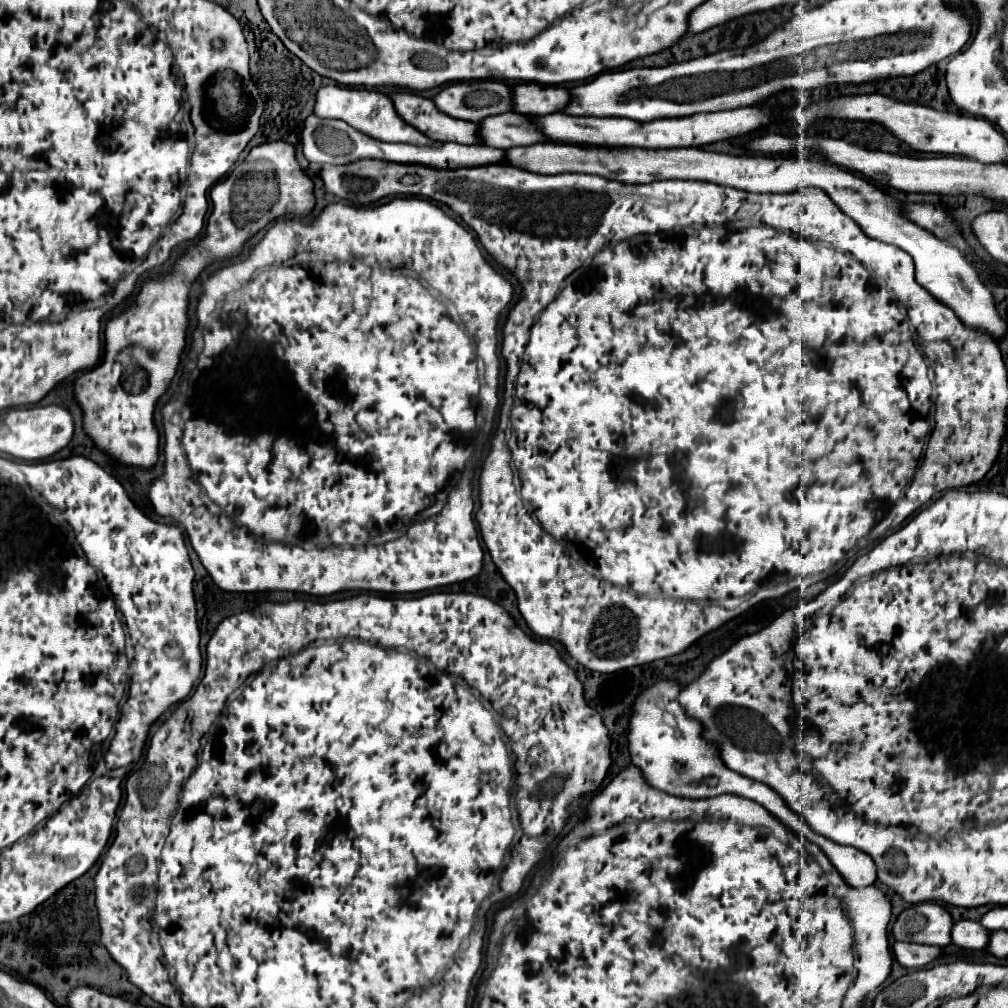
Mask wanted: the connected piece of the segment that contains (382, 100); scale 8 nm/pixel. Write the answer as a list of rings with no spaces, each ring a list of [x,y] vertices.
[[[337,84],[321,86],[315,94],[313,112],[323,118],[339,118],[339,120],[347,122],[349,126],[357,128],[359,132],[365,132],[367,136],[383,140],[383,142],[409,142],[409,144],[419,144],[419,146],[433,142],[427,136],[423,136],[419,130],[415,130],[413,126],[403,122],[397,116],[393,102],[387,98],[387,94],[383,94],[379,90],[347,88],[347,86],[337,86]]]

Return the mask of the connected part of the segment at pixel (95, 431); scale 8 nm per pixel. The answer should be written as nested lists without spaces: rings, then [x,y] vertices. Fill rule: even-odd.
[[[269,142],[255,146],[249,156],[237,164],[225,180],[215,184],[211,188],[211,202],[213,210],[207,220],[207,236],[175,264],[173,272],[169,276],[157,278],[157,280],[147,280],[135,298],[135,306],[131,306],[127,312],[115,316],[113,320],[107,322],[105,328],[105,354],[99,366],[93,370],[85,372],[83,376],[77,378],[75,382],[75,396],[79,406],[83,408],[83,418],[85,418],[85,432],[95,440],[95,444],[117,458],[123,464],[131,466],[141,466],[149,468],[157,462],[157,446],[159,446],[159,432],[153,424],[153,410],[155,402],[159,400],[161,394],[165,394],[177,364],[179,364],[179,354],[185,346],[185,328],[187,328],[187,294],[195,278],[201,274],[201,270],[213,262],[213,260],[223,260],[229,256],[235,256],[241,246],[245,244],[247,238],[257,234],[261,228],[265,228],[271,220],[283,214],[307,214],[315,206],[313,198],[313,182],[311,178],[303,172],[303,168],[295,160],[295,150],[287,142]],[[139,376],[145,376],[143,382],[139,382]]]

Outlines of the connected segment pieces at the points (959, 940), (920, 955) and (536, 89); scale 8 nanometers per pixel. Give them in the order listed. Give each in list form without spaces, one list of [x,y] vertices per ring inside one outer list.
[[[959,920],[953,924],[951,930],[951,938],[953,944],[961,946],[961,948],[969,948],[969,950],[983,950],[987,946],[989,940],[989,932],[973,920]]]
[[[895,942],[893,944],[893,954],[895,954],[895,960],[903,968],[923,968],[941,954],[941,948],[939,946],[929,946],[929,944]]]
[[[517,84],[511,88],[513,112],[527,116],[545,116],[559,112],[567,104],[569,92],[561,86],[541,86],[541,84]]]

